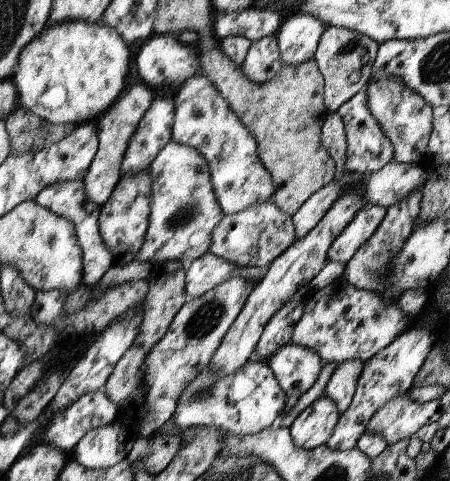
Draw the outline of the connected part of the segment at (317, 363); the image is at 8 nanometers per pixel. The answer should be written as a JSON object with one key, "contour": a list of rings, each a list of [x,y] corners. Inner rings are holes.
{"contour":[[[291,342],[267,360],[267,363],[292,402],[312,390],[324,368],[321,355],[314,349]]]}

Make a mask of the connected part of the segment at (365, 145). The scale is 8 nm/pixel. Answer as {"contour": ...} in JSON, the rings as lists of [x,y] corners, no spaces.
{"contour":[[[362,88],[356,96],[353,96],[337,111],[344,123],[345,135],[347,140],[346,149],[346,168],[356,174],[374,174],[382,170],[394,156],[393,144],[380,128],[378,121],[368,108],[368,94]]]}

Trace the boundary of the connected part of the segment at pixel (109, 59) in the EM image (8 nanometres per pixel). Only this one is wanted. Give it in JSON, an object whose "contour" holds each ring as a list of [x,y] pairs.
{"contour":[[[74,20],[74,22],[46,27],[38,38],[25,48],[21,55],[21,62],[11,76],[18,92],[18,106],[33,113],[36,119],[52,124],[92,121],[92,118],[96,118],[108,106],[112,107],[122,94],[124,80],[130,68],[130,50],[124,41],[117,29],[101,22],[92,24],[92,22]]]}

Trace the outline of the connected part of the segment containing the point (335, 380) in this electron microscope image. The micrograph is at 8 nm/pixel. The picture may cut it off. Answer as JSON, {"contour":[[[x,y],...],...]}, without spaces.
{"contour":[[[348,359],[344,363],[338,363],[336,370],[332,372],[330,380],[326,382],[325,391],[328,397],[337,402],[341,414],[346,412],[348,404],[352,402],[355,388],[363,371],[362,360]]]}

